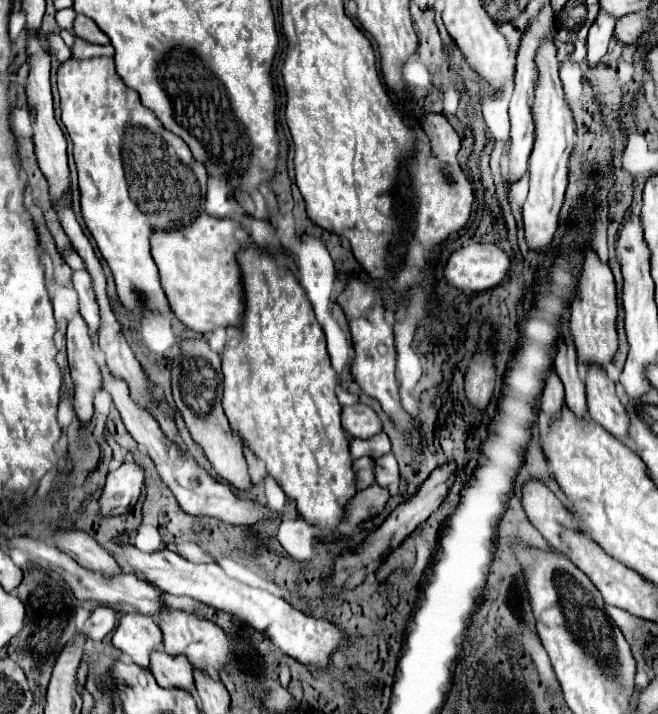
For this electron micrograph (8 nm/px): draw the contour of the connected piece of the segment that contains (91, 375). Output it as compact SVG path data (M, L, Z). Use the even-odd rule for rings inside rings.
M76 317L68 325L68 363L76 387L74 411L82 427L86 427L94 415L94 397L102 389L102 375L82 317Z

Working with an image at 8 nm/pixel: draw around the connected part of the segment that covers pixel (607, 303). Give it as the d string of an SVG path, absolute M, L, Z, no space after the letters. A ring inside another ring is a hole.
M588 247L582 251L584 264L580 273L580 281L576 285L576 297L570 301L570 331L574 337L574 345L578 349L580 361L590 363L596 361L600 365L612 361L618 349L618 333L616 333L616 315L618 315L618 301L616 301L616 285L614 275L608 263L602 263L598 255Z

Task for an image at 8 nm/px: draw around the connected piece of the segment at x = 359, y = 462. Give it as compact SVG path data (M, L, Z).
M370 457L356 459L352 463L352 469L356 473L356 487L358 489L366 489L368 485L374 483L374 469L372 469L372 459Z

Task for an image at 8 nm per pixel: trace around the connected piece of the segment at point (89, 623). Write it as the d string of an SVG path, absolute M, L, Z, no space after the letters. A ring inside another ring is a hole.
M96 607L94 613L86 619L84 627L80 629L80 635L94 639L94 641L100 641L114 627L116 627L116 611L112 611L110 607Z

